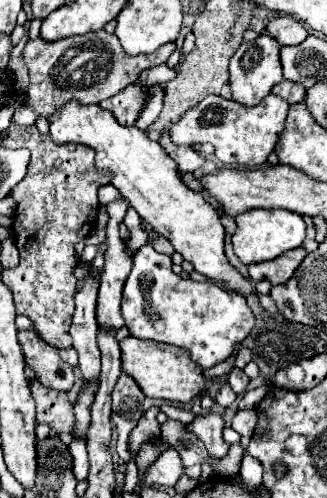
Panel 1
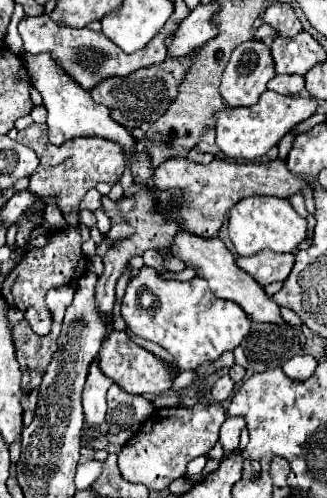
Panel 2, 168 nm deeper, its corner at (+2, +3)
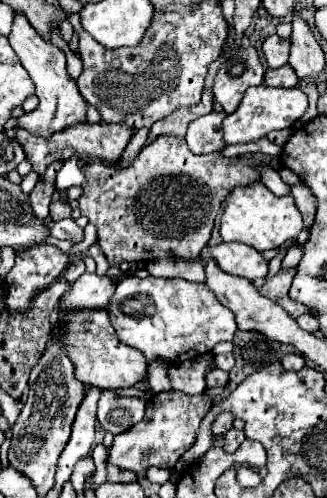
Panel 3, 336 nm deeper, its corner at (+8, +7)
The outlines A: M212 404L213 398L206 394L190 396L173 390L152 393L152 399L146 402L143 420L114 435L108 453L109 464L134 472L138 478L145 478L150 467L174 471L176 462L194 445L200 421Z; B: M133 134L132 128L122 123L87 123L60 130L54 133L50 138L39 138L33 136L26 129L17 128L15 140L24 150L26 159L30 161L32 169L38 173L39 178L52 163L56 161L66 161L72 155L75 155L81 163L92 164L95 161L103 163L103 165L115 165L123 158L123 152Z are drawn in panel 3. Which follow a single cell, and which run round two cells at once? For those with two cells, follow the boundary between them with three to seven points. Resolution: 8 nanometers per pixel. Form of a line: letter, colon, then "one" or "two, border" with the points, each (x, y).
A: one
B: one

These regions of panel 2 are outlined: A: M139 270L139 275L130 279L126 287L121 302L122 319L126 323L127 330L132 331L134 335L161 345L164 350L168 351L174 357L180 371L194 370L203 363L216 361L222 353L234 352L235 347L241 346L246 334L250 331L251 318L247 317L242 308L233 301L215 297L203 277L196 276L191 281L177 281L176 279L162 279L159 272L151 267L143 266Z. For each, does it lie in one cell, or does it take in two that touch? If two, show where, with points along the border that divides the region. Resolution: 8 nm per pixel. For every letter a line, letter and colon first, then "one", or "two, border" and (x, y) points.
A: one

